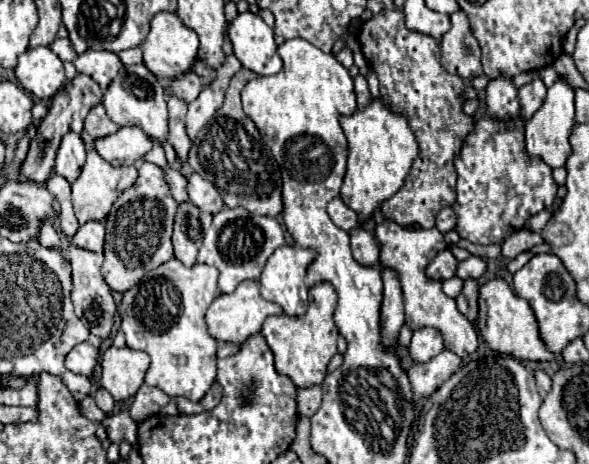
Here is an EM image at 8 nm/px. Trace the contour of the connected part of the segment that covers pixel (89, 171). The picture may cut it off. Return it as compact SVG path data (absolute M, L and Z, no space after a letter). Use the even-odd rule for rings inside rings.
M90 150L80 178L72 184L72 204L74 204L78 222L86 224L88 220L106 220L114 200L120 196L122 190L126 190L128 186L134 184L136 176L138 176L138 172L134 166L116 168L116 166L108 164L96 150Z

